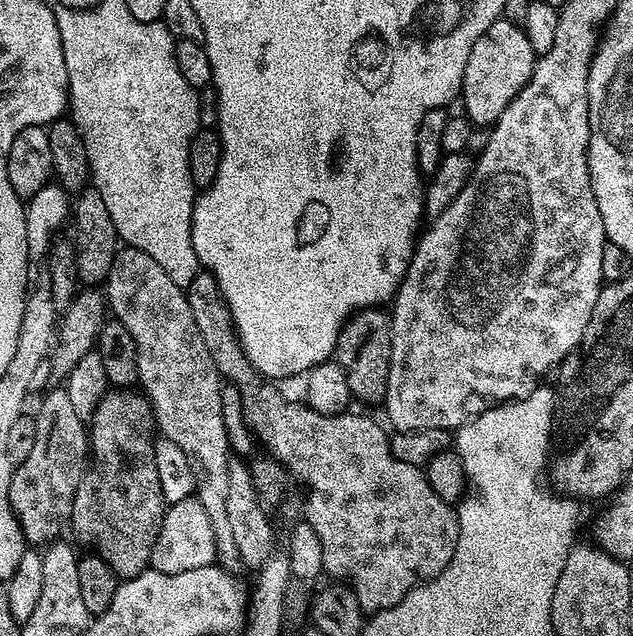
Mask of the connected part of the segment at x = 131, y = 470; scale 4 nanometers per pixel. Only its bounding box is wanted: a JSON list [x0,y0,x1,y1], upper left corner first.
[71,387,167,579]

